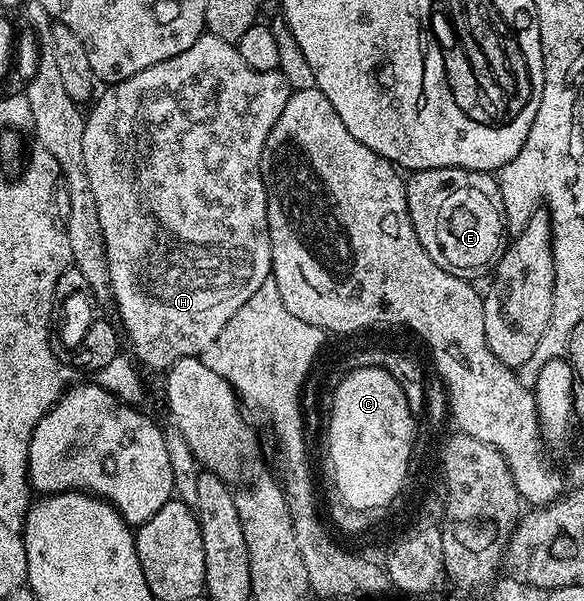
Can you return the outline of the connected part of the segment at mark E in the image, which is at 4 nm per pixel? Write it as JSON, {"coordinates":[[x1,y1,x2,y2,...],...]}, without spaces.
{"coordinates":[[459,167,416,171,409,178,405,180,408,213,412,217,416,237,420,237,420,245,424,245,428,257,432,257,432,261,436,261,440,269,471,281,477,280,477,275,482,275,485,271,486,274,493,272,508,246,506,211,502,207,502,194,497,178,485,171,469,171]]}

